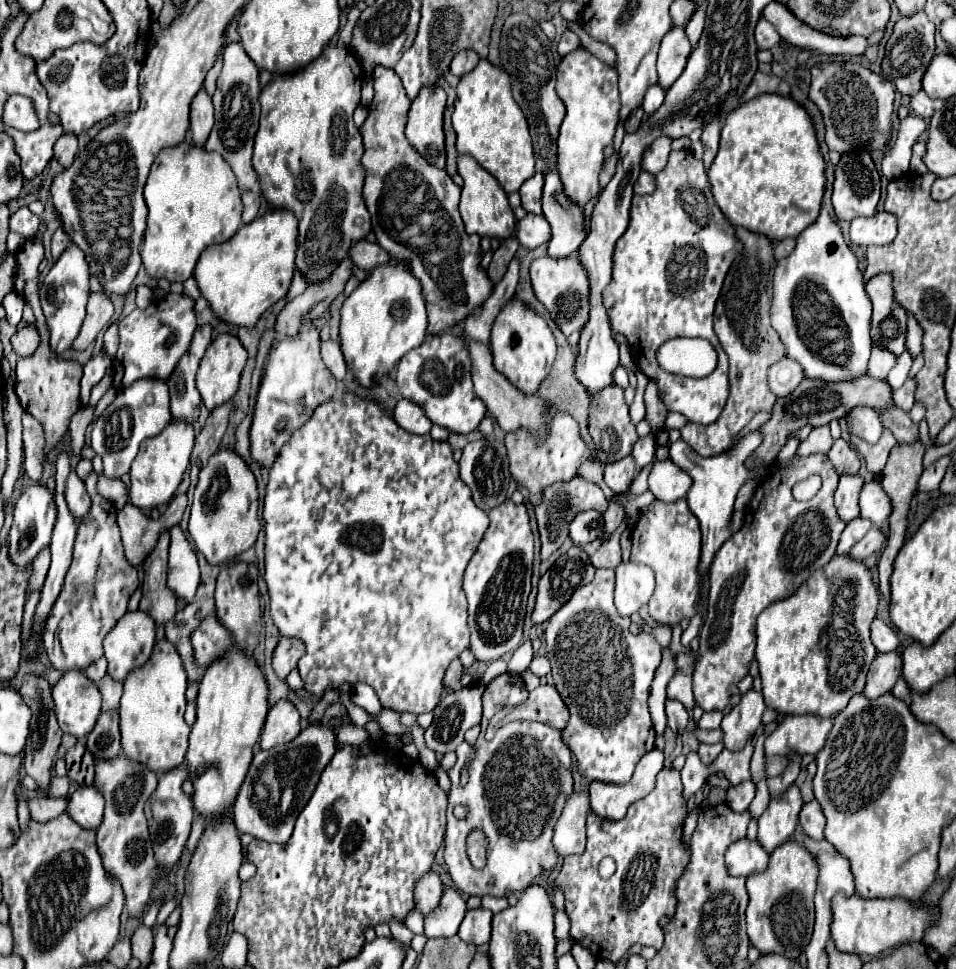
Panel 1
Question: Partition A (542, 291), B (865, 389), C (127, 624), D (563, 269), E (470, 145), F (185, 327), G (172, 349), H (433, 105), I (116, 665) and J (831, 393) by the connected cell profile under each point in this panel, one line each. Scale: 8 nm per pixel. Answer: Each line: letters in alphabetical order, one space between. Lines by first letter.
A D
B J
C I
E
F G
H

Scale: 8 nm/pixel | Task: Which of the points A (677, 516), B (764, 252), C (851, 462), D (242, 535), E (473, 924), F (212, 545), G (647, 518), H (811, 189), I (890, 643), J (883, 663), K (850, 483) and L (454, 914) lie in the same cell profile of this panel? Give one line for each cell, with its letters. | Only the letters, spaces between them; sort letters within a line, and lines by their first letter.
A G
B
C
D F
E
H
I
J
K
L

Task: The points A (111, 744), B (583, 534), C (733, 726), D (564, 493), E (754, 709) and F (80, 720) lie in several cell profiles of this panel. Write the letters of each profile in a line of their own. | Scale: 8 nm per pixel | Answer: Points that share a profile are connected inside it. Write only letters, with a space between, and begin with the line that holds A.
A
B
C E
D
F

